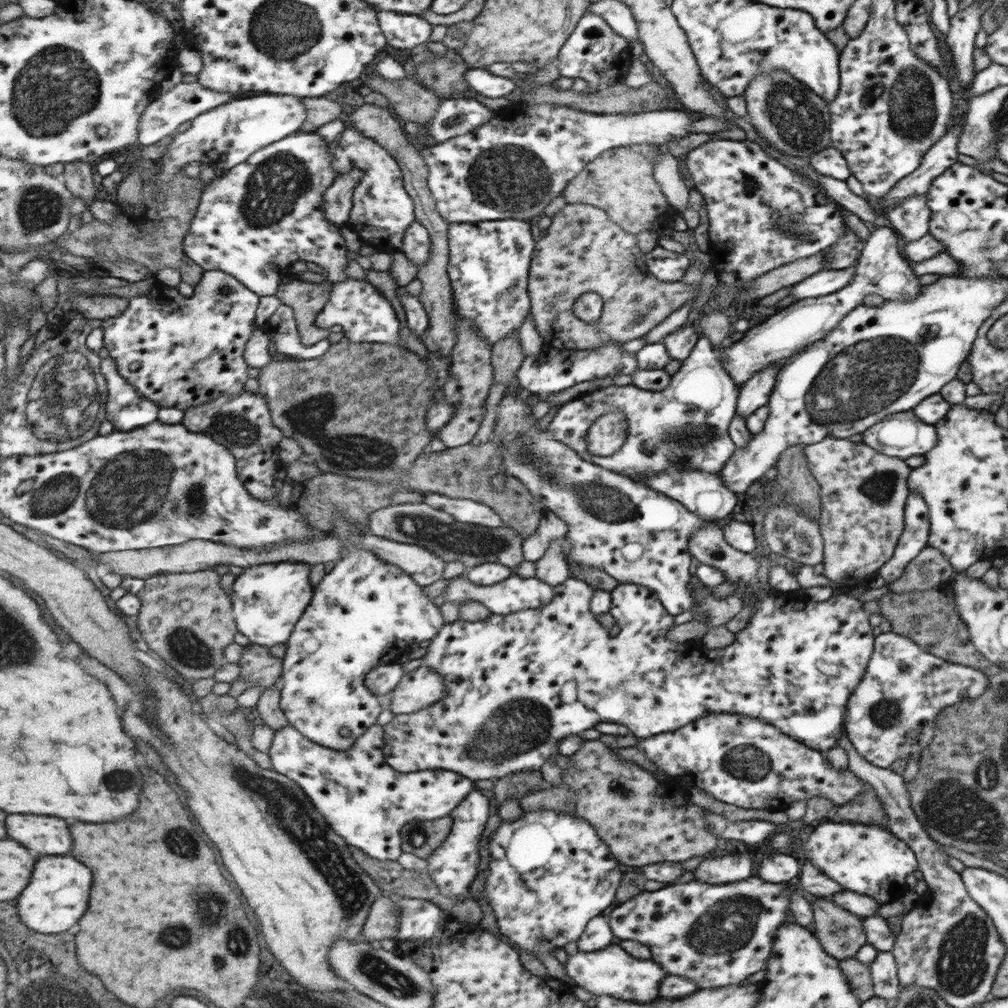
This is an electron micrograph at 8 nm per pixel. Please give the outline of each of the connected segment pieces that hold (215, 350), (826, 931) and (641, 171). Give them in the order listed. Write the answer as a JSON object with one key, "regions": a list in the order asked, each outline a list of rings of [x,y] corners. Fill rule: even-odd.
{"regions":[[[[223,270],[207,271],[192,297],[184,296],[177,287],[156,281],[151,291],[130,299],[131,307],[122,316],[103,322],[104,345],[110,356],[119,361],[123,376],[161,407],[189,409],[202,407],[220,396],[240,396],[246,392],[253,367],[244,354],[249,340],[260,327],[256,324],[260,297],[236,276]],[[226,286],[228,293],[223,291]]],[[[810,897],[810,900],[812,913],[814,913],[814,930],[811,932],[822,942],[826,951],[840,961],[858,954],[860,947],[867,943],[864,919],[835,904],[830,897]]],[[[650,144],[630,145],[600,154],[599,159],[589,163],[585,170],[581,171],[567,186],[564,191],[566,204],[584,203],[591,204],[606,210],[617,225],[620,225],[628,233],[653,231],[654,226],[666,226],[668,222],[677,215],[669,216],[666,206],[669,205],[667,195],[663,187],[655,180],[654,170],[657,157],[664,154],[666,146],[651,146]]]]}

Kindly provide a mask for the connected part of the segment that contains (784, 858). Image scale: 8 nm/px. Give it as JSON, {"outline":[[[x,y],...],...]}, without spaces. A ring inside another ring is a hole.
{"outline":[[[766,852],[763,854],[757,874],[769,883],[788,883],[799,876],[799,866],[793,853]]]}

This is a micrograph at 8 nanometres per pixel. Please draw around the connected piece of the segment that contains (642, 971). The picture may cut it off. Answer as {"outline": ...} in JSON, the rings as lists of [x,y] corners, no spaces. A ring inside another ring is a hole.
{"outline":[[[608,945],[594,952],[580,952],[568,956],[565,968],[567,980],[575,986],[582,986],[593,996],[610,995],[626,1002],[638,1004],[654,1003],[660,999],[660,982],[666,978],[663,965],[656,961],[640,960],[622,950],[620,945]]]}

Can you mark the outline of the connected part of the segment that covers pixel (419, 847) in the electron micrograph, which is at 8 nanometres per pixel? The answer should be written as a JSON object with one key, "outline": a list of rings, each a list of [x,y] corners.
{"outline":[[[450,815],[438,818],[438,820],[408,822],[400,830],[403,852],[408,852],[422,859],[430,857],[430,854],[448,838],[452,824],[453,820]]]}

